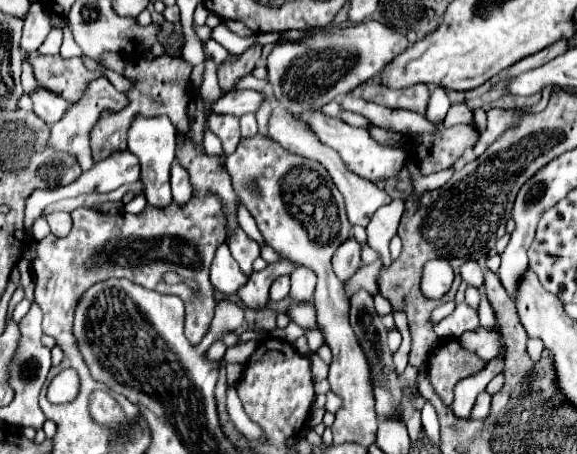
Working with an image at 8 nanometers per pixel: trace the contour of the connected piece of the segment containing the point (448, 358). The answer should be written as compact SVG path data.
M453 339L441 343L429 357L429 381L445 405L453 401L453 385L485 367L475 353L463 351Z

